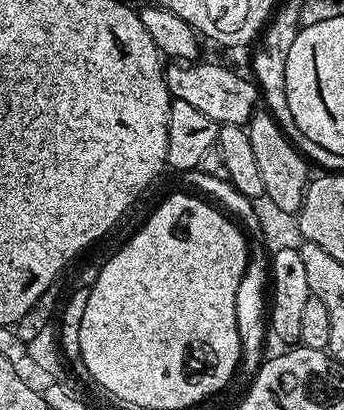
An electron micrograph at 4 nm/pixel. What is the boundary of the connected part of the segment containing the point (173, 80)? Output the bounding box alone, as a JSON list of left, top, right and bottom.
[165,63,259,126]

